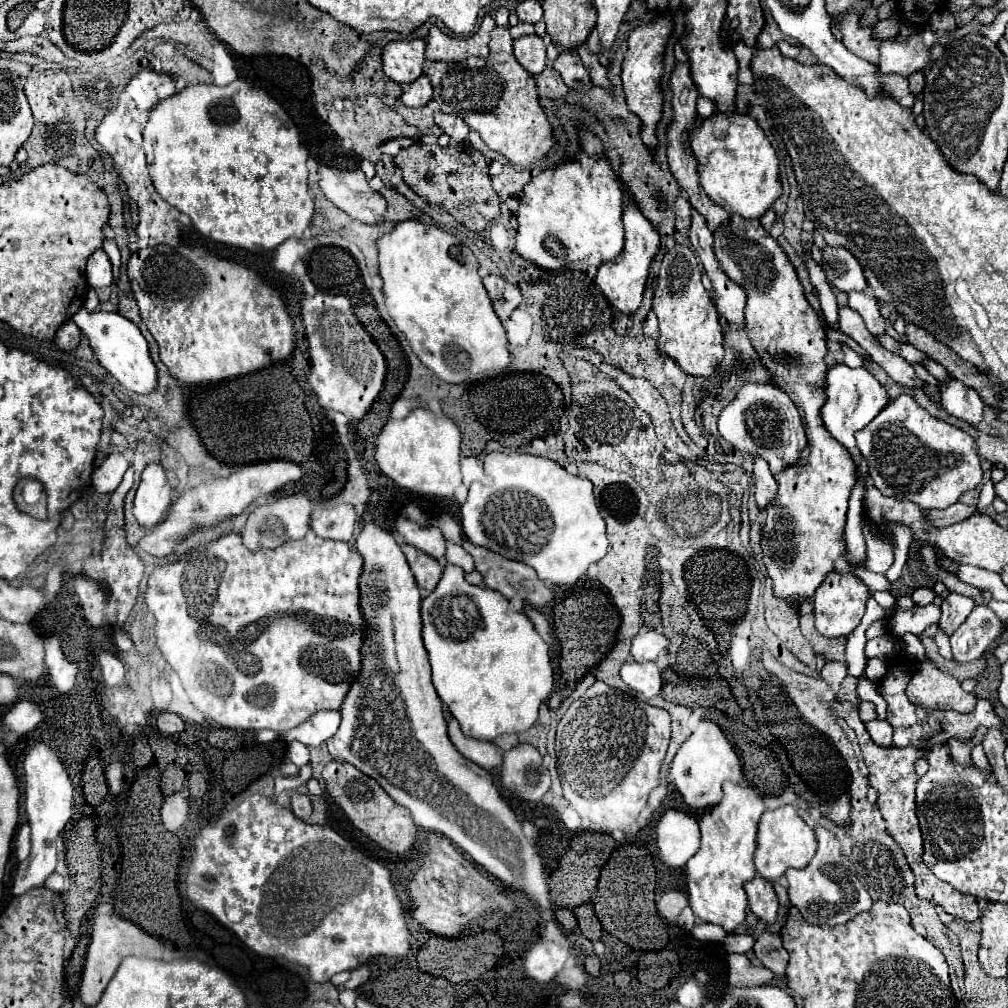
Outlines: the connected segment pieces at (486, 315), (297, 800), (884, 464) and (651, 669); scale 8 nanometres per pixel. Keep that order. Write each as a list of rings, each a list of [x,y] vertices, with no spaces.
[[[404,221],[394,227],[392,233],[378,239],[380,277],[384,281],[386,307],[396,321],[398,329],[406,335],[412,351],[420,361],[432,369],[442,381],[464,385],[465,388],[478,379],[498,377],[510,365],[506,331],[492,309],[492,301],[478,275],[478,261],[472,251],[460,243],[458,237],[418,221]]]
[[[292,793],[290,797],[290,807],[292,807],[292,813],[298,817],[298,819],[308,819],[308,815],[312,813],[312,803],[310,803],[310,797],[308,795],[302,795],[302,793]]]
[[[902,393],[900,397],[892,399],[878,413],[878,419],[870,423],[870,427],[864,427],[862,431],[858,431],[856,443],[858,443],[862,457],[868,463],[868,473],[874,481],[874,487],[886,497],[908,499],[920,505],[922,509],[946,509],[952,503],[956,503],[964,491],[974,489],[982,481],[982,467],[980,467],[974,439],[960,427],[932,417],[908,393]]]
[[[626,661],[620,669],[620,677],[630,689],[642,693],[648,699],[658,695],[662,689],[660,669],[652,661],[648,661],[648,663],[636,663],[636,661],[628,663]]]

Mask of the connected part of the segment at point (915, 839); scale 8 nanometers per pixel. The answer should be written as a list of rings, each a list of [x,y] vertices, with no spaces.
[[[834,701],[834,703],[830,703],[830,709],[838,719],[844,719],[858,737],[858,743],[860,743],[860,749],[862,749],[862,755],[864,755],[864,761],[868,767],[868,781],[878,791],[878,809],[886,821],[886,831],[900,845],[906,859],[910,859],[908,865],[910,865],[912,873],[916,875],[916,893],[944,893],[944,903],[936,903],[936,905],[940,905],[950,915],[978,915],[978,901],[974,897],[962,895],[950,883],[936,879],[922,861],[922,834],[916,816],[918,776],[914,773],[914,763],[916,763],[916,759],[927,755],[928,751],[914,747],[880,747],[870,739],[864,723],[858,717],[856,705],[852,705],[850,701]]]

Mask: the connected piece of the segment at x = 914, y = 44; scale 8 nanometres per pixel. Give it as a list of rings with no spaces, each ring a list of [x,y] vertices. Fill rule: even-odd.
[[[918,35],[910,43],[882,43],[880,65],[884,73],[900,73],[908,77],[910,73],[926,67],[930,63],[930,49],[922,43]]]

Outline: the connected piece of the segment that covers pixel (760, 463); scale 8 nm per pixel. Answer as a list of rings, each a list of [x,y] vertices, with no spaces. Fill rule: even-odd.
[[[754,459],[754,477],[756,477],[756,505],[760,511],[766,511],[770,503],[774,503],[776,495],[776,479],[770,475],[768,463],[764,459]]]

